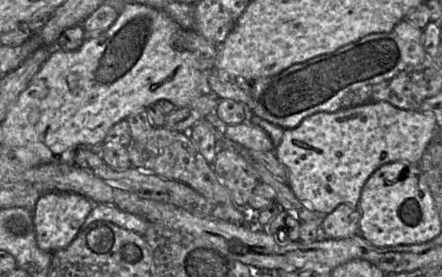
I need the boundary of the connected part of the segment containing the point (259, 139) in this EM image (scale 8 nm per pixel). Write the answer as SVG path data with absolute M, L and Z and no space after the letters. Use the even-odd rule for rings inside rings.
M249 121L223 126L223 135L226 140L237 143L247 150L275 152L272 140L265 130Z

